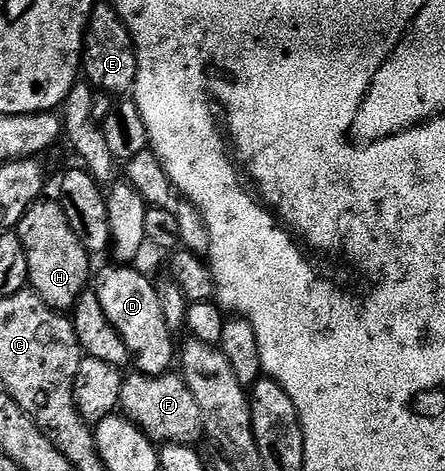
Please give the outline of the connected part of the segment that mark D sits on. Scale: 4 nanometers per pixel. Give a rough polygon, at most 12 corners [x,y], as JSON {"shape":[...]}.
{"shape":[[97,269],[92,290],[143,376],[176,364],[155,281]]}

